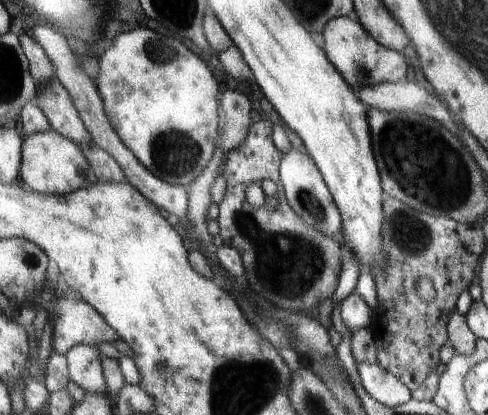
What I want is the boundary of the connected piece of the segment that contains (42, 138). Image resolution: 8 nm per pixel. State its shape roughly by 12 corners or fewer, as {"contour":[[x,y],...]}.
{"contour":[[55,129],[26,137],[22,179],[68,195],[88,184],[91,162]]}

